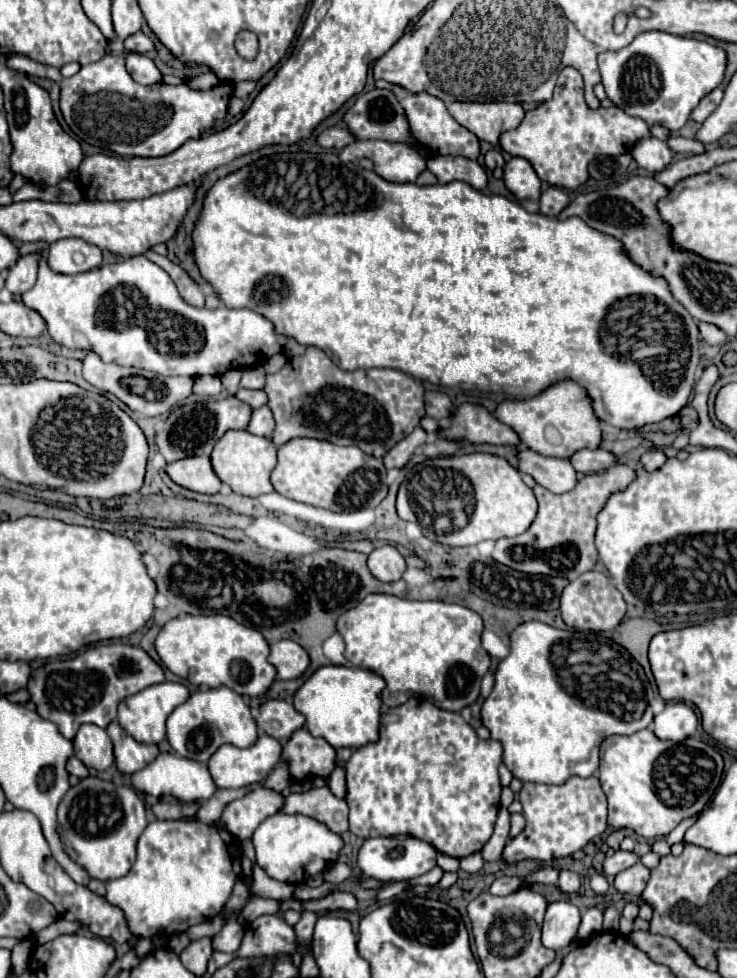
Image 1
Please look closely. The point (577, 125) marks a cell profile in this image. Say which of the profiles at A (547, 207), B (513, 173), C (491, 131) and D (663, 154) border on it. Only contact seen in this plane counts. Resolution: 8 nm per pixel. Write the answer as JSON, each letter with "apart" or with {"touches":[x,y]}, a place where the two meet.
{"A":{"touches":[559,187]},"B":{"touches":[531,166]},"C":{"touches":[510,128]},"D":{"touches":[637,142]}}

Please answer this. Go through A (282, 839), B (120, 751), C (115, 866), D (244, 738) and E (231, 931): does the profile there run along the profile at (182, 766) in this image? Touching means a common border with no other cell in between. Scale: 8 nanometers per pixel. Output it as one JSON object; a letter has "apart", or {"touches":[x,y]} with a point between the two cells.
{"A":"apart","B":{"touches":[146,764]},"C":{"touches":[135,789]},"D":{"touches":[187,758]},"E":"apart"}

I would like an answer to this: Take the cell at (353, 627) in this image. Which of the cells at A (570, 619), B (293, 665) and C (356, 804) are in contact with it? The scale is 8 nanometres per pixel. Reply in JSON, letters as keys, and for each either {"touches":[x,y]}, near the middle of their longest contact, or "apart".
{"A":"apart","B":"apart","C":{"touches":[424,697]}}

